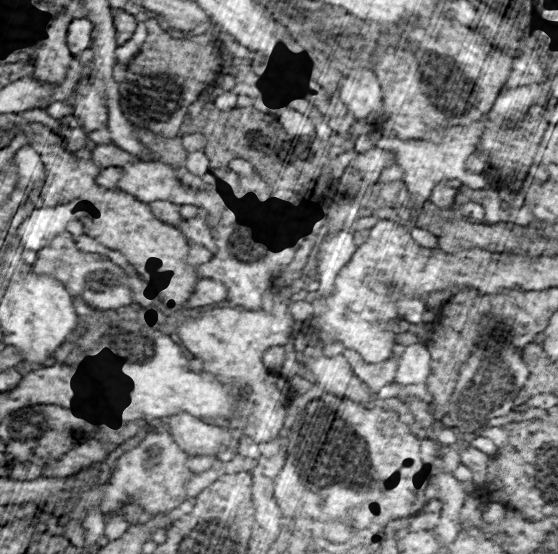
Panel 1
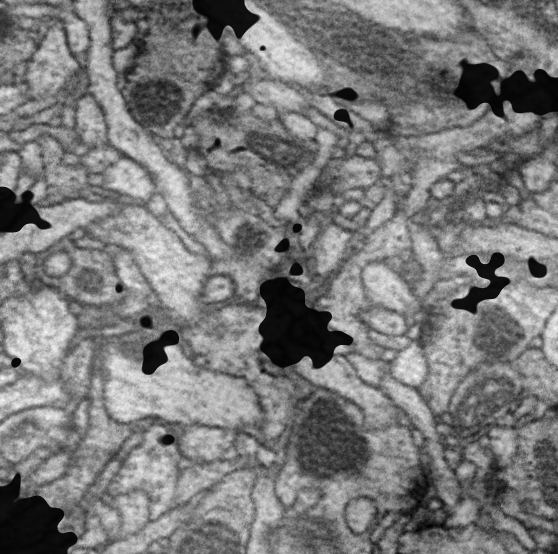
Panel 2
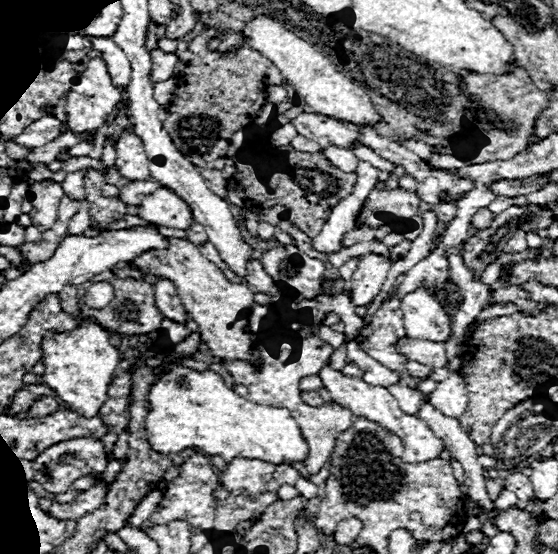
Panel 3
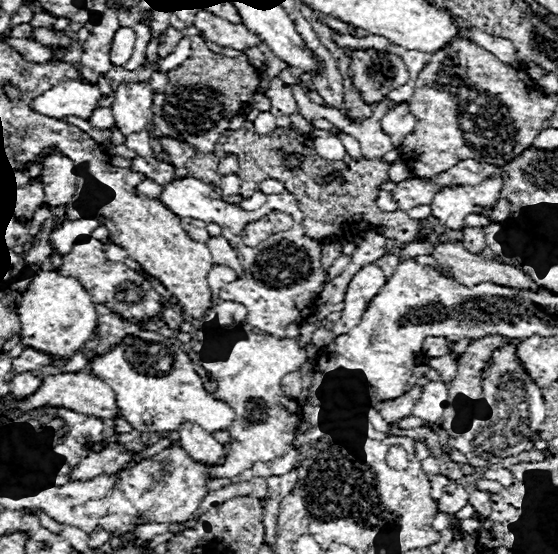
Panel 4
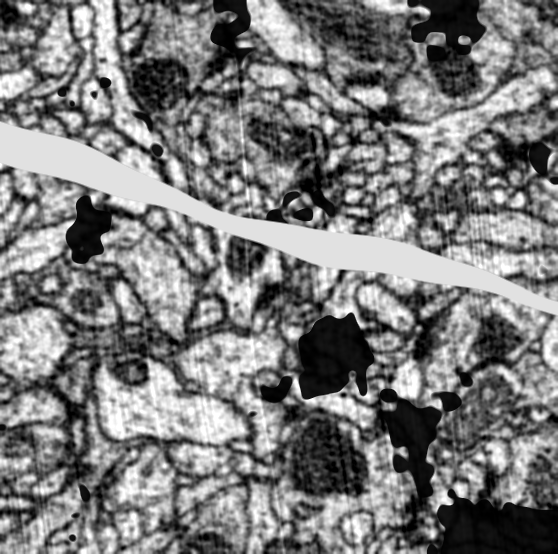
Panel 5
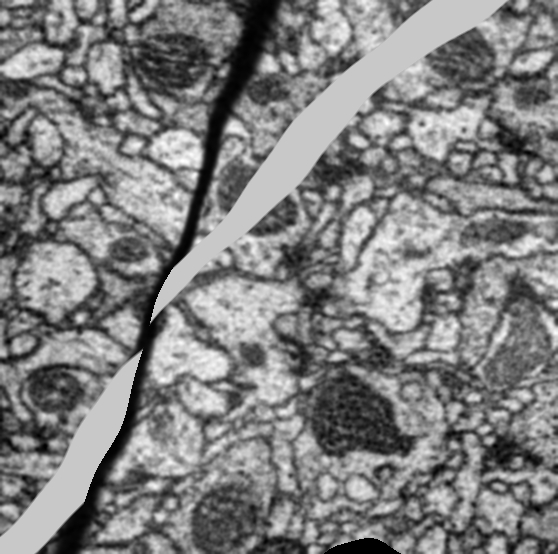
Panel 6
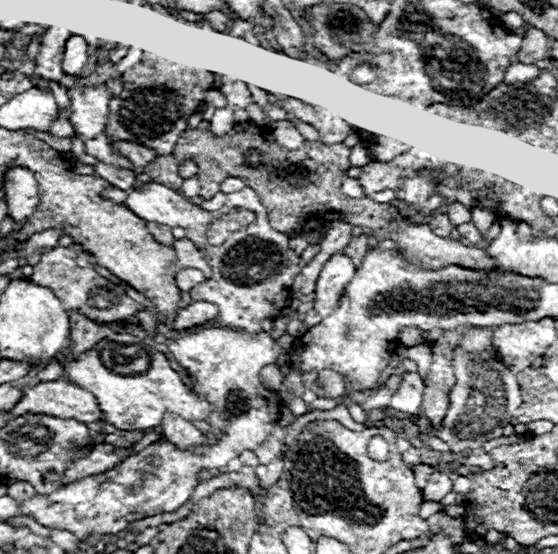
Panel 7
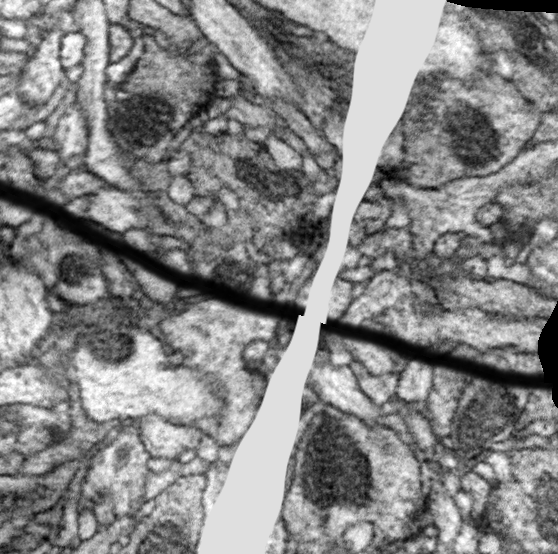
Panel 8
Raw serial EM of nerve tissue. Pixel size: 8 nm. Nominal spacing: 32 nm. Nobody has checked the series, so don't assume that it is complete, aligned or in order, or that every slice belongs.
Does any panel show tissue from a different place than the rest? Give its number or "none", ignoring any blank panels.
none

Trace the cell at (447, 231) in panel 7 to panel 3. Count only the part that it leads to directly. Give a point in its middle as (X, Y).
(484, 217)

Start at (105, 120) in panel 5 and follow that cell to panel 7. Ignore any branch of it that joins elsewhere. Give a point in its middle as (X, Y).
(90, 104)

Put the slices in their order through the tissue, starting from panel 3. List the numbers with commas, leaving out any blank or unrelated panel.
3, 2, 5, 8, 1, 6, 4, 7

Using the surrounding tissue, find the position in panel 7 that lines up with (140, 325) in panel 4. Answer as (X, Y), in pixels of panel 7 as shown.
(114, 329)

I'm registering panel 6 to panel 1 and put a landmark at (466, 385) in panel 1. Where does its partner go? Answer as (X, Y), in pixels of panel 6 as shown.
(498, 351)

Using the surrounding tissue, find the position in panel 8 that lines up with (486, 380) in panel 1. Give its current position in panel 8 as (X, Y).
(488, 399)

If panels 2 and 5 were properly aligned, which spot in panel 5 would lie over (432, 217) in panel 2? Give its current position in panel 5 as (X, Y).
(436, 203)

